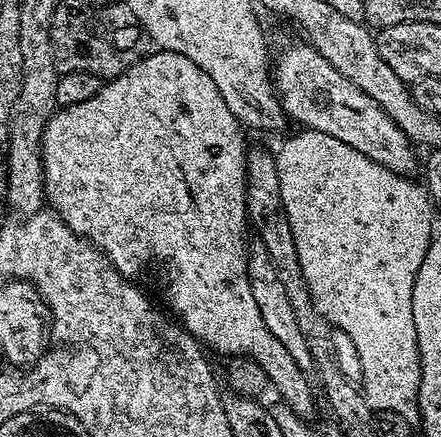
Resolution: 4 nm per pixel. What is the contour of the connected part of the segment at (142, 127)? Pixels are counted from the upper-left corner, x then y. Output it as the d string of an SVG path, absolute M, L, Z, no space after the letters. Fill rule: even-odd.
M162 50L148 51L136 64L129 66L119 76L106 81L93 98L86 102L77 102L77 106L59 108L51 121L45 126L43 135L43 195L50 211L67 223L77 235L96 244L109 258L109 262L122 276L132 282L144 282L151 279L157 291L163 295L162 303L181 321L200 345L206 346L212 353L220 352L226 358L246 358L261 365L265 370L272 389L279 391L280 401L291 408L301 418L308 418L315 412L315 396L311 393L311 384L308 377L299 369L297 362L293 362L289 350L269 334L269 326L265 326L261 313L257 310L257 301L249 290L249 274L247 273L247 245L249 243L249 221L247 219L247 154L249 143L243 137L244 125L225 106L225 98L221 98L221 90L213 86L213 78L197 66L197 62L189 62L185 54L165 52Z

